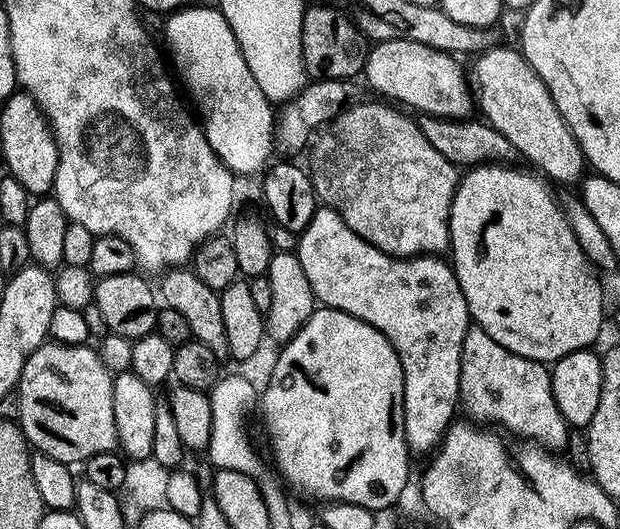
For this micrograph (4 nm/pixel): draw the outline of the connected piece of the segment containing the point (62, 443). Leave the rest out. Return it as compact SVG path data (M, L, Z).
M48 340L28 357L26 368L22 368L18 425L33 451L59 462L83 464L90 456L113 452L118 446L118 432L114 428L114 374L100 358L99 349L90 347Z

